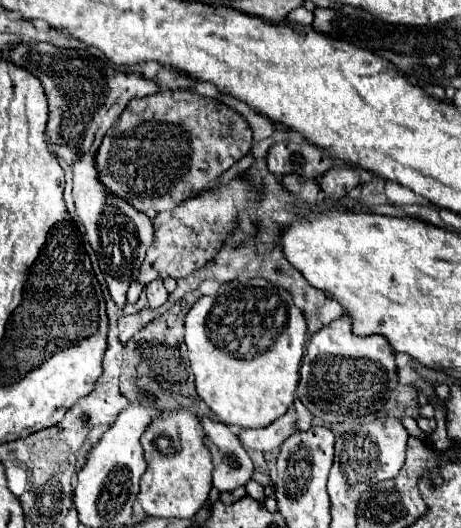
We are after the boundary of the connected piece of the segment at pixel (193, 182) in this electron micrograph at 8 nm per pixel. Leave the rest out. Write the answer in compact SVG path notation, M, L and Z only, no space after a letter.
M189 89L159 91L143 99L133 99L125 107L115 127L107 131L99 147L97 169L103 185L115 195L125 197L137 211L147 213L153 209L161 213L183 203L193 191L201 191L215 183L231 165L251 151L251 145L253 131L249 123L241 113L227 107L223 101L191 93Z

